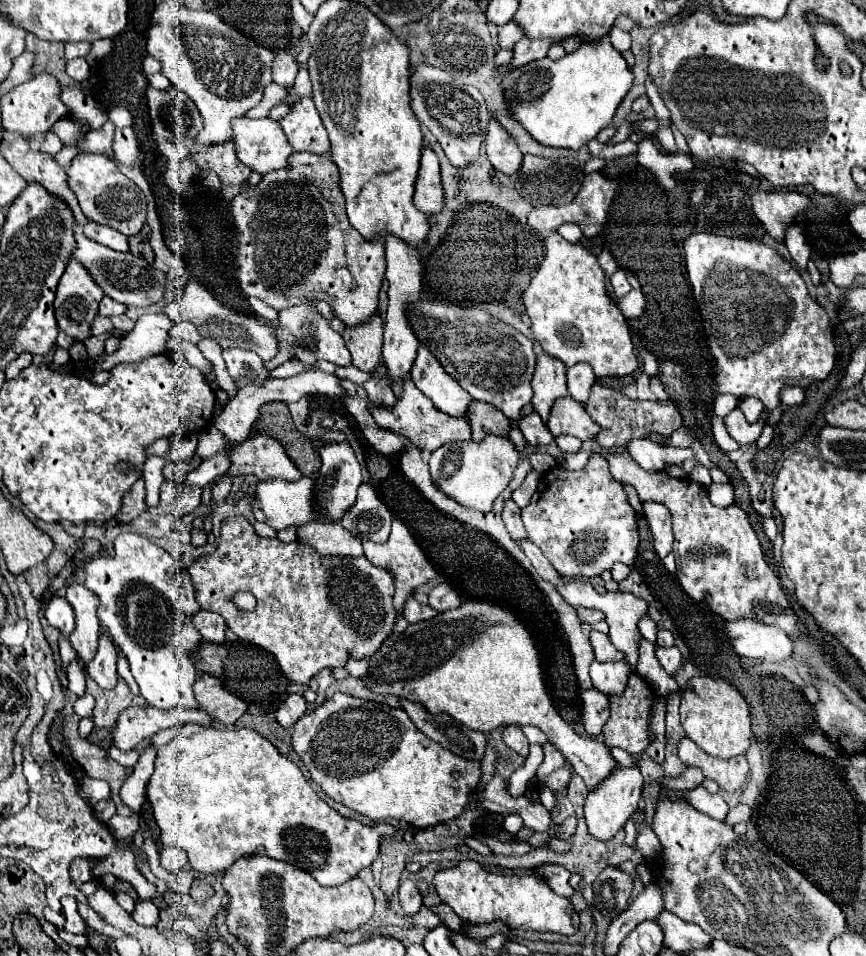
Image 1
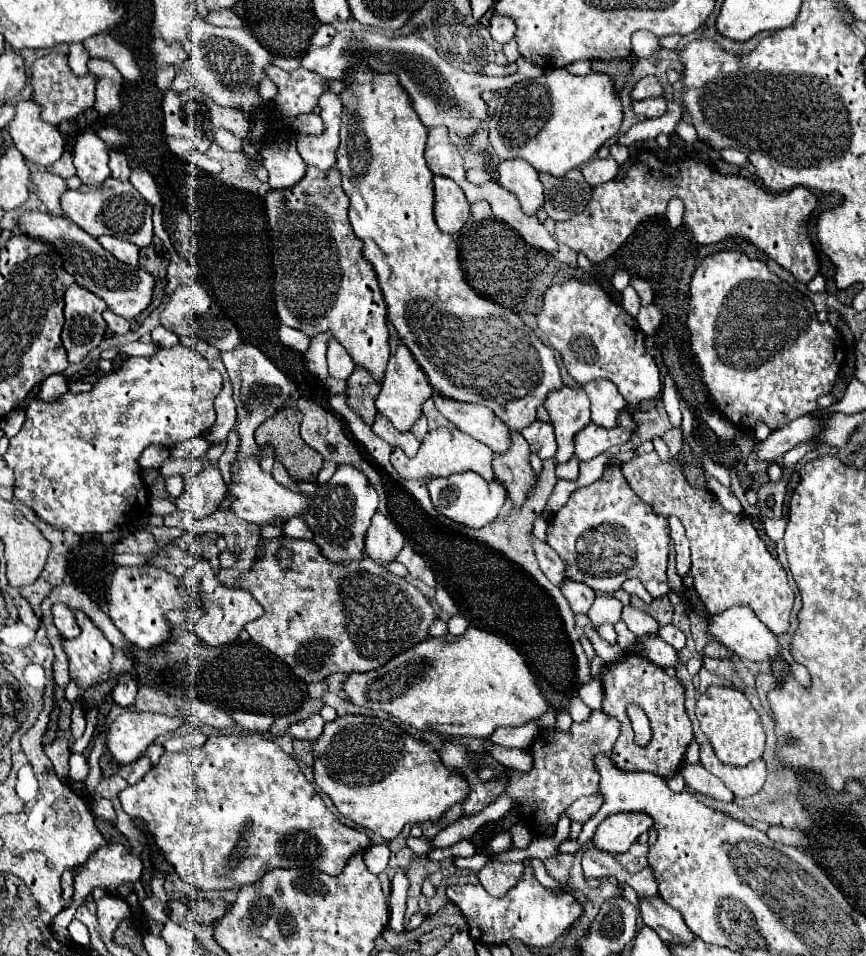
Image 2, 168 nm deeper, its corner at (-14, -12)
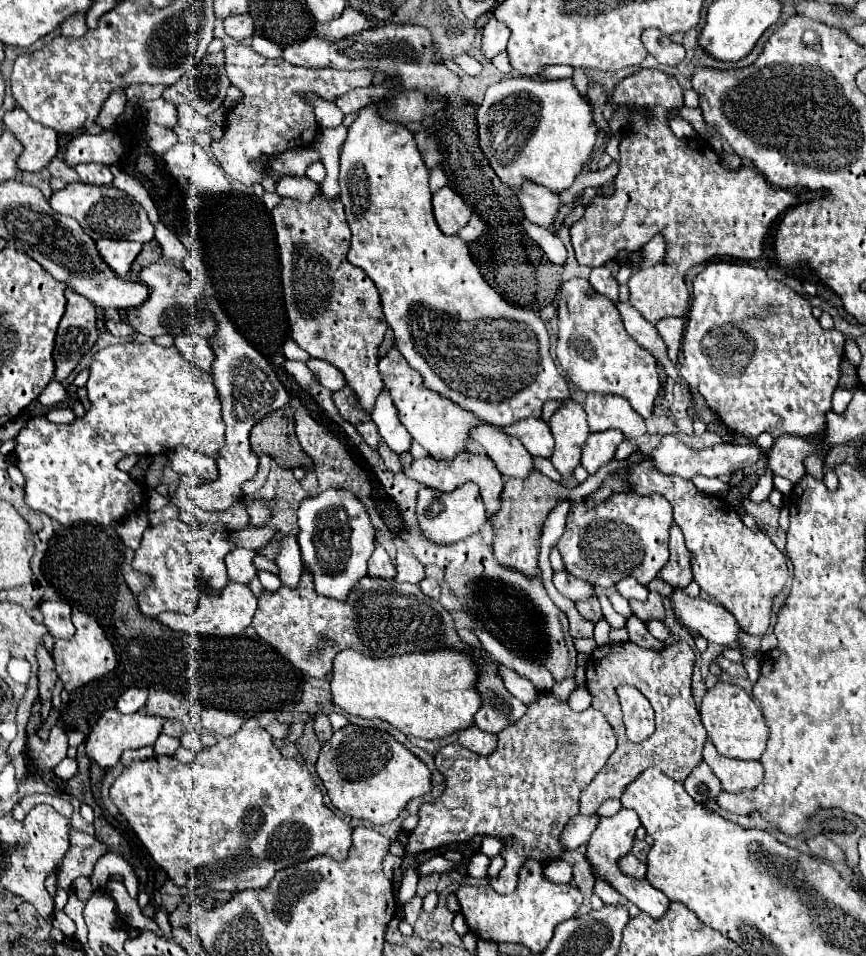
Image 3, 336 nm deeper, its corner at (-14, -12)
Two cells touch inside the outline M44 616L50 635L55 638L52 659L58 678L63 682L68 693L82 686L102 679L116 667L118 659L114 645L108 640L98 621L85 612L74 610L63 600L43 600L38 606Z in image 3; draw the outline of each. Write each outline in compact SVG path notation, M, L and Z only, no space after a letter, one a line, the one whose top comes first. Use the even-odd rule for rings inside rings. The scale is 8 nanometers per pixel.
M43 600L38 606L44 616L43 625L46 625L50 635L55 639L70 639L74 637L76 628L72 623L73 608L63 600Z
M74 610L71 615L72 623L76 628L74 637L70 639L55 639L52 648L52 659L58 678L63 682L68 693L82 686L102 679L116 667L118 659L114 645L108 640L98 621L85 612Z

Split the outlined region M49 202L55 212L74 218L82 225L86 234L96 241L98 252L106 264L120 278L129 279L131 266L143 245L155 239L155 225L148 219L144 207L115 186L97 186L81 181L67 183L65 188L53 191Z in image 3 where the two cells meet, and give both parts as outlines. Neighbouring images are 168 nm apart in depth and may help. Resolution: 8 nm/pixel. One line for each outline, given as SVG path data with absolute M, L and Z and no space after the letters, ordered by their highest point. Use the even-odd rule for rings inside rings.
M81 181L67 183L65 188L53 191L49 202L55 212L79 222L86 234L95 241L99 238L113 238L144 245L155 239L155 225L148 219L144 207L135 198L115 186L97 186Z
M99 238L96 247L115 274L120 278L129 279L131 266L142 251L143 245L129 240Z

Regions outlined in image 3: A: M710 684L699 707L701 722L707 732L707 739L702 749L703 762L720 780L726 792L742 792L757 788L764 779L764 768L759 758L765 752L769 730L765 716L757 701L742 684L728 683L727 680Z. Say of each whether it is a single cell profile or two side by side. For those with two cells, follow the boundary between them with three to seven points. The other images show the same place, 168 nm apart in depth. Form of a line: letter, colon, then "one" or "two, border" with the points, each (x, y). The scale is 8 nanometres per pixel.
A: two, border (707, 739), (713, 743), (713, 746), (721, 755), (726, 757), (742, 760), (758, 759)

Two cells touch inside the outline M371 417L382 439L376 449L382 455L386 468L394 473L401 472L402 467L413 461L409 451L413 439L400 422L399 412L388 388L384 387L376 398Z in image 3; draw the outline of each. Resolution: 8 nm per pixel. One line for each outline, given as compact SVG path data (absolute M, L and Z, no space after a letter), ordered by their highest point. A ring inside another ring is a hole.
M384 387L376 398L371 417L377 426L381 439L386 442L391 450L398 452L398 454L410 450L413 439L400 422L399 412L394 401L392 401L388 388Z
M383 440L378 443L376 449L380 452L380 455L382 455L386 468L394 473L401 472L402 467L410 465L413 461L413 456L410 454L410 451L398 454L398 452L391 450Z

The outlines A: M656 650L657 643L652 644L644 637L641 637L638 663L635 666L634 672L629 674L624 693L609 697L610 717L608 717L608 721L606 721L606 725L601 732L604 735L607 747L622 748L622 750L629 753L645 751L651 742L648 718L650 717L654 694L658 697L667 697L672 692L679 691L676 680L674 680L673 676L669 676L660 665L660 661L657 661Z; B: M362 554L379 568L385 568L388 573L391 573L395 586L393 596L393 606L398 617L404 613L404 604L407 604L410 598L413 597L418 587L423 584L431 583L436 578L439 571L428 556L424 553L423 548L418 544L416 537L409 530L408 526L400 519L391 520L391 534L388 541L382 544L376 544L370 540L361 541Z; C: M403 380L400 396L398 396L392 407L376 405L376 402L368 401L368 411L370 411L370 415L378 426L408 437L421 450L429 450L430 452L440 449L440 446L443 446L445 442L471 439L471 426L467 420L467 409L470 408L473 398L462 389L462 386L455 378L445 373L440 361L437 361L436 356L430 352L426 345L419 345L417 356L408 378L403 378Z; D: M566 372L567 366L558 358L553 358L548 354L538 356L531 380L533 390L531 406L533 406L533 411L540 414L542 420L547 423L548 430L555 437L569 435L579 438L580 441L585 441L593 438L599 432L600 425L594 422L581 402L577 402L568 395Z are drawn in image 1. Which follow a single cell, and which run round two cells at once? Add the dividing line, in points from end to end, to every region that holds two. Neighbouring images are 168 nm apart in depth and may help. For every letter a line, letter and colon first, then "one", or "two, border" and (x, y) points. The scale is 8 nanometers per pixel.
A: two, border (634, 672), (647, 682), (654, 693)
B: one
C: two, border (408, 378), (437, 409), (451, 416), (466, 417)
D: two, border (567, 395), (559, 397), (551, 405), (547, 422)

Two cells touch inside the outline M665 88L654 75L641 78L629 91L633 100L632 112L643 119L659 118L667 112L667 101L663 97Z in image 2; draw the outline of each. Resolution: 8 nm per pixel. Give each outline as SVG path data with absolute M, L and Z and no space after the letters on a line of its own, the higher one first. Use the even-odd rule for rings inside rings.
M654 75L641 78L629 91L629 96L633 101L642 101L651 98L663 97L665 88L660 84L660 80Z
M664 97L633 101L632 112L643 119L659 118L667 112L667 101Z

